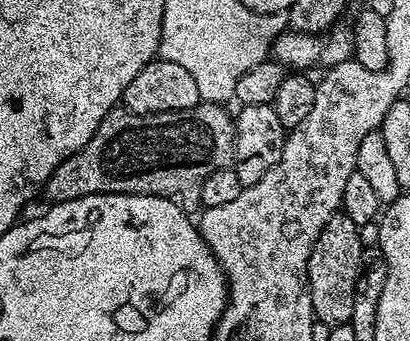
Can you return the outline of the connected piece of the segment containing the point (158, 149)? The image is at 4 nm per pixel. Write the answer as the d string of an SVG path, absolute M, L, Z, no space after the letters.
M200 102L186 114L134 115L126 109L110 111L83 150L73 153L45 184L52 204L86 195L156 195L195 213L201 207L201 185L209 173L232 166L235 124L232 112L217 103Z

